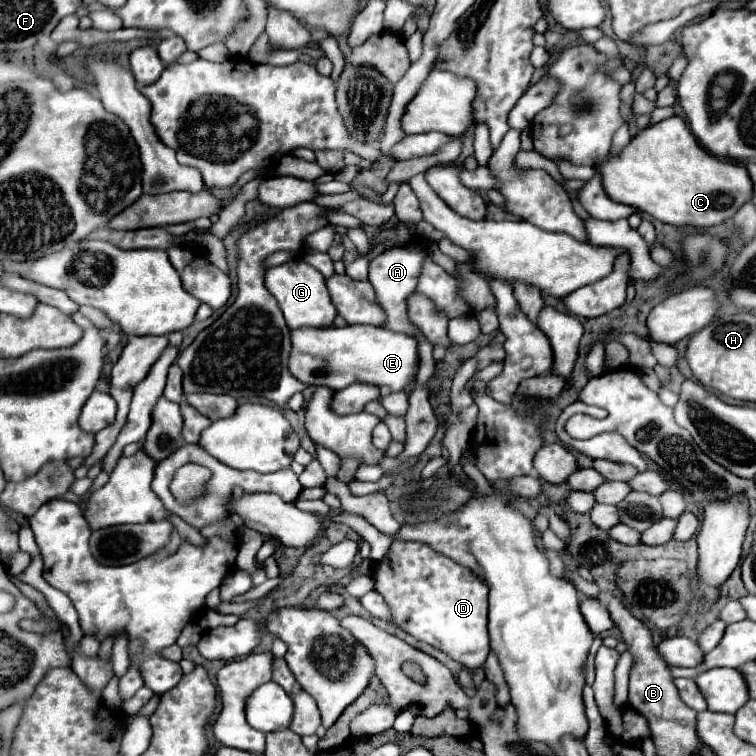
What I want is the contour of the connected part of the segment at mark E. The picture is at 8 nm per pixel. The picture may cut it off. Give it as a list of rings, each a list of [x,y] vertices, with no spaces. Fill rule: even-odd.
[[[348,325],[330,329],[296,329],[292,331],[290,373],[308,385],[324,385],[334,391],[352,383],[368,383],[404,391],[416,377],[420,355],[414,337],[386,327]]]

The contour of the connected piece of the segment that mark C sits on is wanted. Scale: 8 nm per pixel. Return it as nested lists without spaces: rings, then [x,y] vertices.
[[[676,115],[638,131],[630,139],[630,143],[618,151],[618,155],[608,155],[598,165],[598,169],[600,169],[602,187],[612,201],[630,205],[636,211],[670,225],[712,227],[734,217],[734,213],[742,207],[742,203],[750,201],[750,177],[746,173],[746,167],[738,163],[722,161],[706,153],[698,145],[696,137],[688,131],[686,123]]]

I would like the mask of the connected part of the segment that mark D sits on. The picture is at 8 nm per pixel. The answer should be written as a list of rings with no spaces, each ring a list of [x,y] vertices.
[[[396,539],[384,559],[374,565],[372,579],[390,609],[394,625],[414,639],[444,651],[470,671],[484,665],[490,653],[486,629],[488,587],[474,573],[454,565],[454,561],[442,557],[426,543]]]

